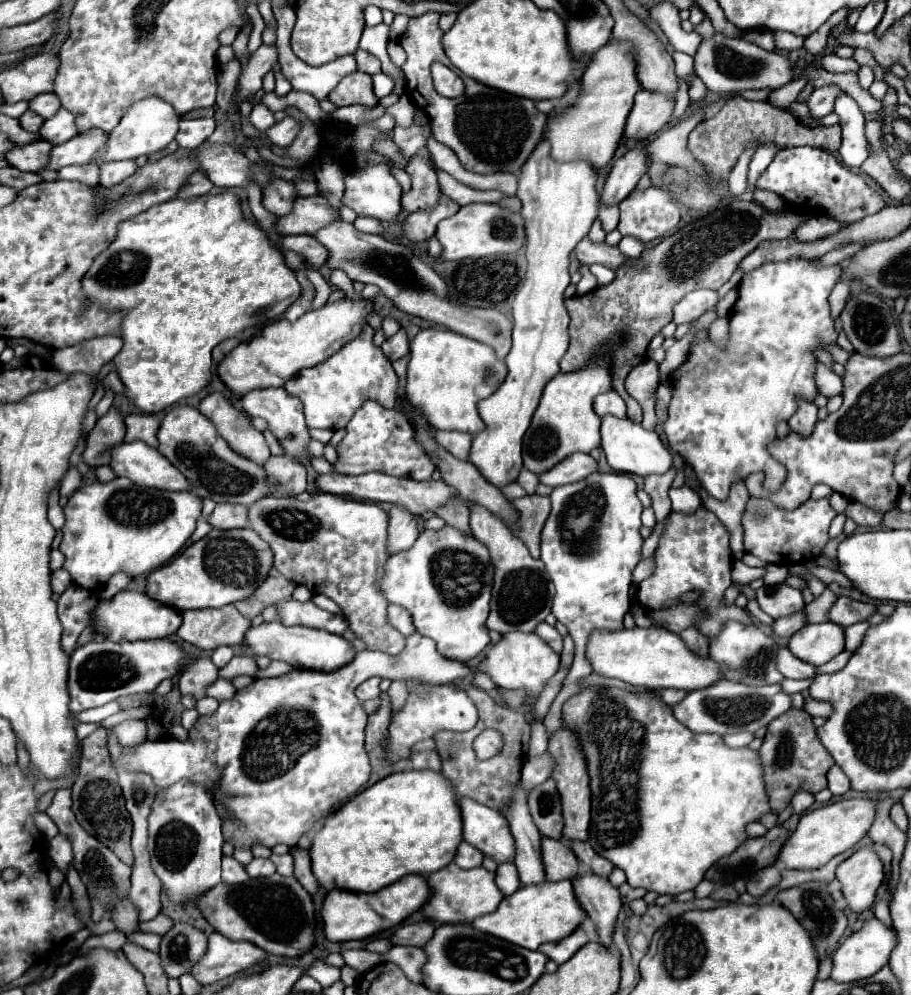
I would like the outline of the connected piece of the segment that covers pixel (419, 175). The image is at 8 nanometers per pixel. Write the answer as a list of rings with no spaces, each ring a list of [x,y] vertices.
[[[423,147],[423,149],[419,149],[417,155],[411,157],[411,161],[405,169],[413,181],[411,191],[407,195],[403,195],[403,201],[401,201],[401,207],[407,213],[419,211],[419,209],[431,209],[439,201],[441,189],[439,189],[437,173],[431,169],[429,161],[431,161],[431,155]]]

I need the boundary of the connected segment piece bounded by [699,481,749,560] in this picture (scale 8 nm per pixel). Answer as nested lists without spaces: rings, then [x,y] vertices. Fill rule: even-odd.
[[[739,481],[731,487],[731,493],[725,501],[717,501],[713,497],[709,497],[703,489],[699,489],[699,495],[705,503],[705,507],[709,511],[713,511],[721,523],[729,529],[730,548],[735,560],[741,560],[745,554],[743,546],[743,525],[741,525],[741,517],[745,511],[745,505],[749,501],[749,491],[745,489],[745,483]]]

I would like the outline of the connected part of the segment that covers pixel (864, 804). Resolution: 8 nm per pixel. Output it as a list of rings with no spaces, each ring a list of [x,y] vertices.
[[[849,799],[805,813],[795,833],[781,849],[779,865],[785,865],[787,869],[817,869],[827,861],[831,861],[835,855],[845,853],[855,843],[859,843],[871,829],[877,815],[875,807],[877,807],[875,799]]]

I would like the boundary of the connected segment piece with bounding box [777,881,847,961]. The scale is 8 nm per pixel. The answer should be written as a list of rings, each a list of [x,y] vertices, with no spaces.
[[[811,881],[811,883],[799,885],[799,887],[791,887],[791,889],[779,891],[777,893],[777,901],[785,909],[789,909],[795,915],[795,919],[807,929],[807,933],[811,935],[811,941],[815,945],[815,951],[817,951],[819,961],[823,957],[827,957],[827,955],[833,955],[833,951],[837,949],[837,943],[843,937],[843,931],[847,927],[847,917],[843,915],[843,911],[839,911],[839,909],[833,907],[833,899],[825,891],[825,885],[823,883]]]

